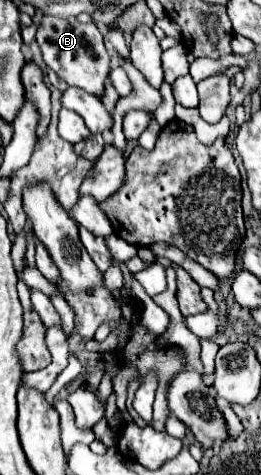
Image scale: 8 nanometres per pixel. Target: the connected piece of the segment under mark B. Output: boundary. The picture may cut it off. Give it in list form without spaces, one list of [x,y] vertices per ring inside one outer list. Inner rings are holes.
[[[44,16],[36,32],[36,42],[42,50],[46,66],[54,70],[58,78],[62,78],[68,86],[78,86],[98,98],[104,96],[104,84],[110,76],[110,56],[104,46],[104,36],[94,22],[82,24],[76,16],[70,18]]]

